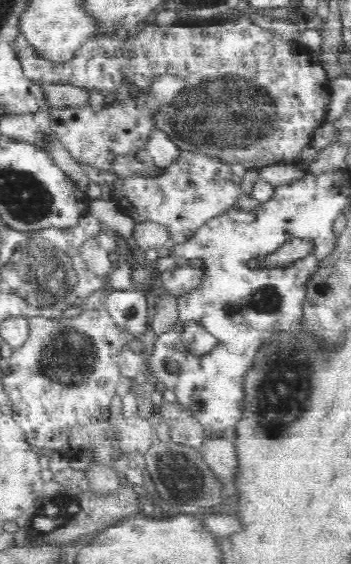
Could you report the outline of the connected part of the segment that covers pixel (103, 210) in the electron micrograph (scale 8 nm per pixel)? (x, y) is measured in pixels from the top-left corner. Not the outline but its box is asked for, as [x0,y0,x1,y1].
[88,197,137,239]

